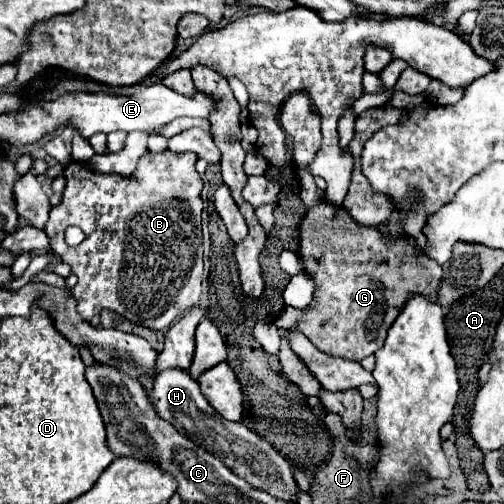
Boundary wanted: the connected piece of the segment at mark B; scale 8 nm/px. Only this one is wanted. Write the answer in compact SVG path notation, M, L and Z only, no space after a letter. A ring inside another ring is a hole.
M146 152L132 176L120 174L96 174L82 162L70 162L64 168L66 188L62 202L52 206L50 220L46 224L46 234L52 240L52 250L62 262L70 264L72 274L78 276L78 284L72 288L76 298L76 310L84 320L102 310L112 310L134 324L166 330L184 312L194 308L200 300L204 262L202 262L202 188L204 182L196 172L198 156L192 152L176 154ZM68 226L78 226L86 238L80 246L70 248L64 242L64 230Z

